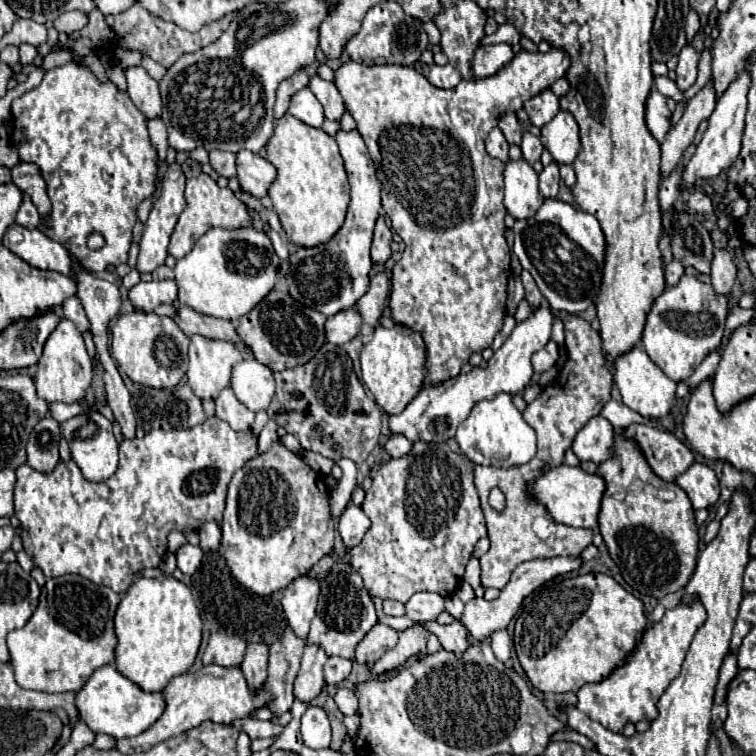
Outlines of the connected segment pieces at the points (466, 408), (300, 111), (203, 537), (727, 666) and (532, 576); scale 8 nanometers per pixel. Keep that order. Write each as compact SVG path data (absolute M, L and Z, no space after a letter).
M542 302L540 308L536 308L528 320L520 322L510 338L502 344L502 348L498 352L494 352L494 356L488 360L486 368L474 366L468 374L458 374L454 378L448 378L444 382L440 382L438 386L424 386L418 396L400 412L390 416L388 420L388 428L392 434L402 434L412 442L446 442L450 438L454 438L456 428L462 420L468 418L468 414L472 412L474 404L478 404L480 400L492 400L498 394L506 392L506 394L518 394L522 392L532 378L532 364L530 364L530 356L544 348L546 342L550 340L550 330L552 330L552 308L548 306L548 302Z
M304 88L304 90L300 90L300 92L296 92L296 94L292 96L292 102L290 102L288 112L290 112L294 118L298 118L298 120L302 120L304 124L314 126L314 128L320 128L322 122L324 122L322 106L320 106L320 102L316 100L316 96L314 96L308 88Z
M206 522L200 528L200 548L204 552L218 552L220 548L220 528L216 522Z
M728 652L726 658L724 658L724 662L722 662L722 668L720 668L720 678L718 678L718 686L716 686L716 698L714 698L716 704L724 704L726 688L728 688L730 680L736 676L736 672L738 672L736 654L734 652Z
M548 558L548 560L530 560L530 562L522 562L514 572L510 582L502 588L500 596L496 600L484 600L484 598L474 598L466 604L464 614L460 616L460 624L468 630L470 638L474 640L484 640L490 638L490 634L494 634L496 630L502 630L508 626L508 622L514 618L514 614L518 612L518 608L522 606L522 600L532 594L536 588L540 588L544 582L552 580L554 576L578 570L582 566L580 558Z

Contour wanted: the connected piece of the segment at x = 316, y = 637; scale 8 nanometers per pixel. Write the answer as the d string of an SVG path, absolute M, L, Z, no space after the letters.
M348 562L336 564L320 588L318 610L316 610L316 618L312 620L308 644L320 644L328 656L342 656L352 660L354 648L370 632L374 624L376 624L376 610L368 590L362 584L360 574L352 570Z

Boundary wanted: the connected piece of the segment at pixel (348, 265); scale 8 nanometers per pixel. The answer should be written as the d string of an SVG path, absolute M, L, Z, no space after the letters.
M338 130L336 142L340 146L340 154L344 158L346 174L350 180L350 206L346 214L344 226L336 232L336 236L314 248L298 248L290 256L290 272L286 274L286 282L292 298L296 298L304 306L312 306L326 316L332 316L340 310L350 308L358 302L358 298L368 290L368 272L372 268L370 260L370 242L374 224L380 216L380 184L374 174L374 162L368 154L368 148L358 130Z

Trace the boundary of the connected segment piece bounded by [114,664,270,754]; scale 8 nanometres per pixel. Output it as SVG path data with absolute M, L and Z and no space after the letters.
M202 666L196 672L186 672L180 674L176 678L172 678L168 682L168 686L162 690L162 698L166 702L166 708L162 712L162 716L142 734L134 736L134 738L120 738L116 740L116 750L120 750L122 754L134 754L134 752L146 752L152 746L178 736L194 726L200 726L206 720L212 722L222 722L222 724L230 724L236 718L244 718L248 716L252 710L268 704L268 690L266 686L260 690L258 696L252 696L246 678L242 674L240 668L224 668L224 666Z

